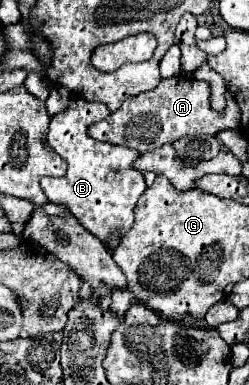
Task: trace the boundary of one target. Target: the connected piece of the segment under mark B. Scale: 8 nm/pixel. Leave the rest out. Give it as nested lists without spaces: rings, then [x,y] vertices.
[[[76,101],[66,111],[58,113],[50,121],[48,129],[48,145],[68,163],[68,171],[64,177],[42,177],[40,187],[46,193],[50,203],[64,205],[78,223],[88,229],[98,239],[106,239],[106,233],[120,231],[120,235],[130,229],[134,223],[134,207],[138,197],[144,193],[146,183],[144,175],[130,169],[134,163],[134,157],[138,157],[138,151],[110,145],[96,141],[88,137],[86,129],[102,121],[108,113],[108,109],[102,103],[88,103],[88,101]]]

